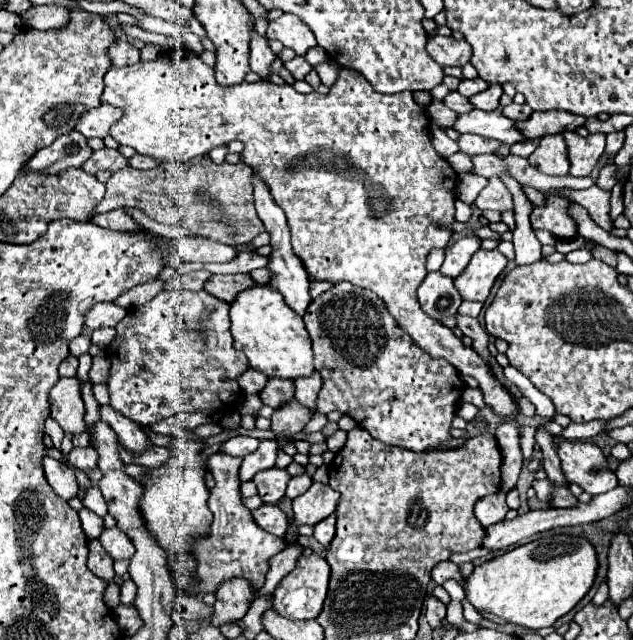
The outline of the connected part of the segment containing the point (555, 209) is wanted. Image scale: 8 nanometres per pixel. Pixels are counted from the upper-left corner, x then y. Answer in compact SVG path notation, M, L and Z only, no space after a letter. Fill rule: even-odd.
M545 196L547 206L545 208L533 208L531 212L531 226L533 230L549 230L557 238L575 238L577 226L573 218L567 214L567 198L561 196Z

